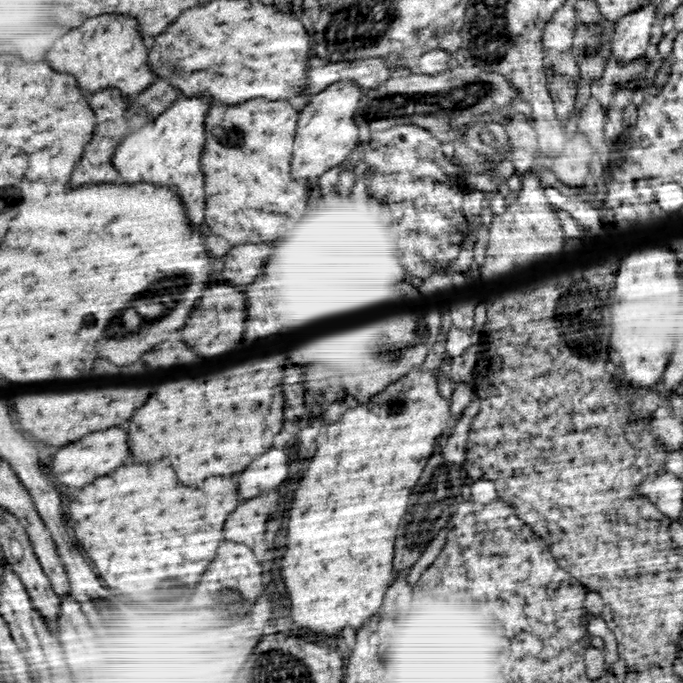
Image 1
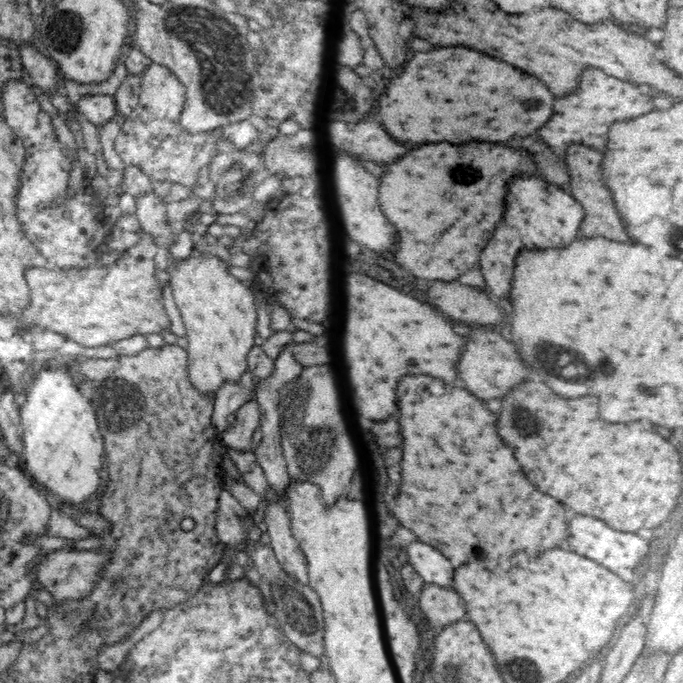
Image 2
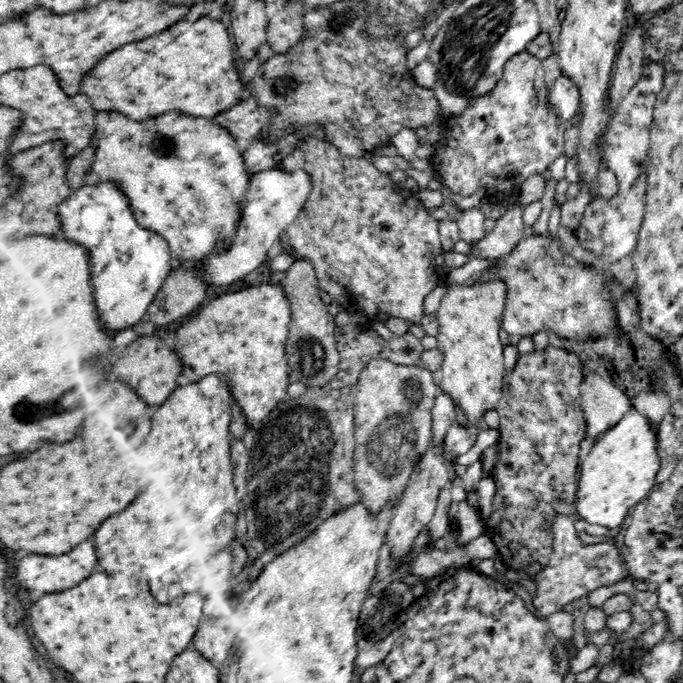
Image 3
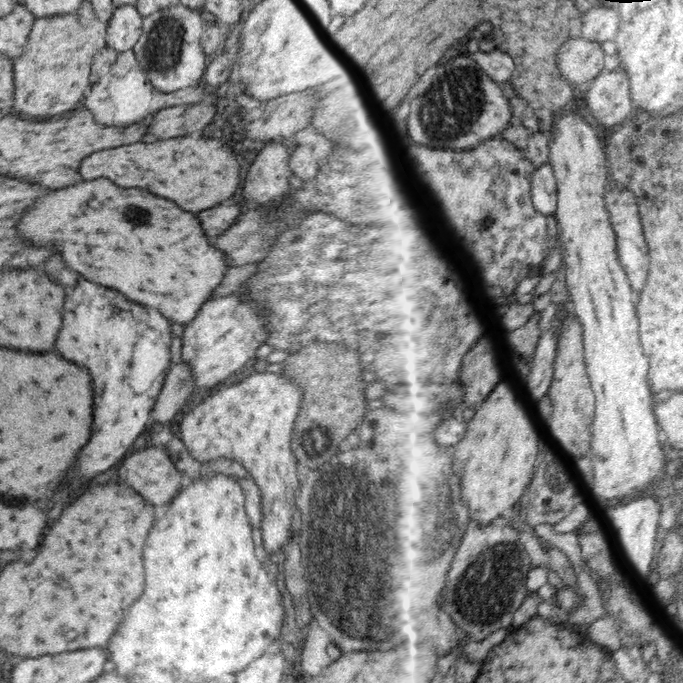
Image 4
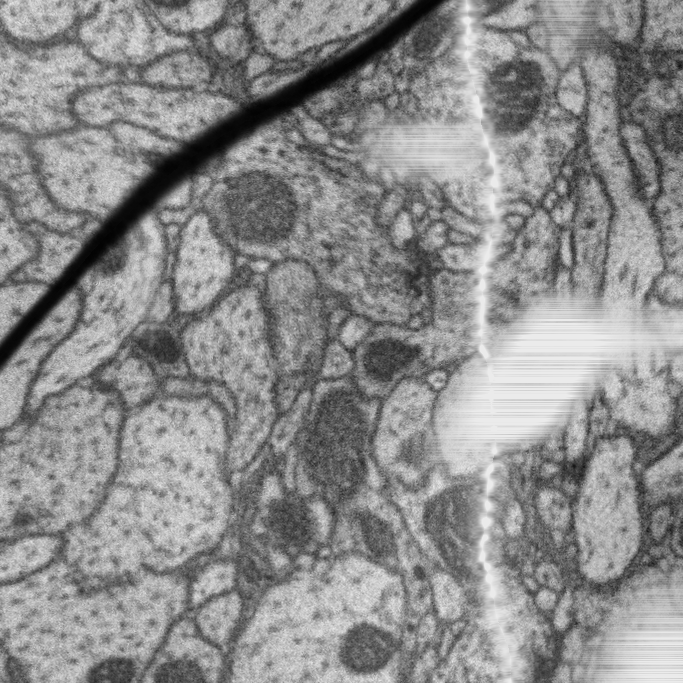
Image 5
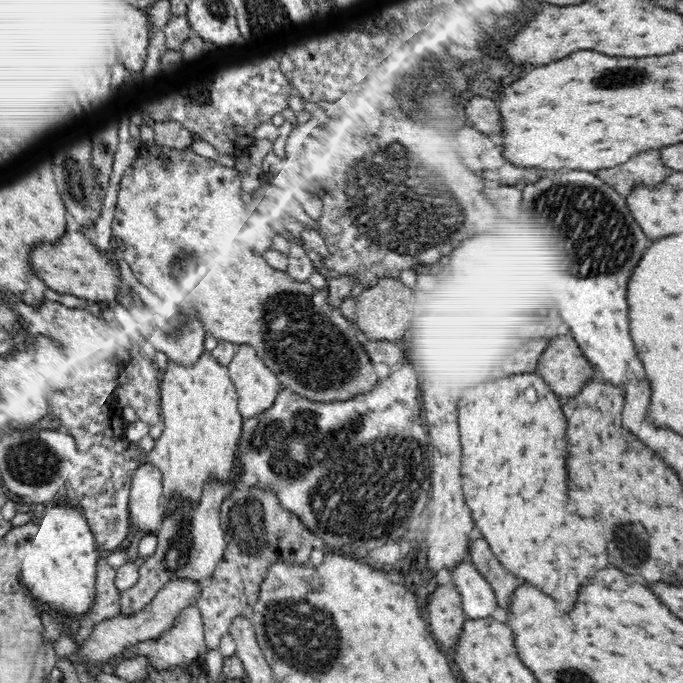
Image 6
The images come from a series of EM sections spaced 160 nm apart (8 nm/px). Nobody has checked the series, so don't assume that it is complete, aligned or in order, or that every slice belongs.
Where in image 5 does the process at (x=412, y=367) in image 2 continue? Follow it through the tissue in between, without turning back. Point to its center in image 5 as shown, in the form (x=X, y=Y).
(x=233, y=342)

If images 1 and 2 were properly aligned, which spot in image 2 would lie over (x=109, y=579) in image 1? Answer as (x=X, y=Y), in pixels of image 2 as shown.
(x=566, y=652)

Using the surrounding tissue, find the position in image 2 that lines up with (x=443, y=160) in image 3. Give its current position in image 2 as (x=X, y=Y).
(x=252, y=168)

